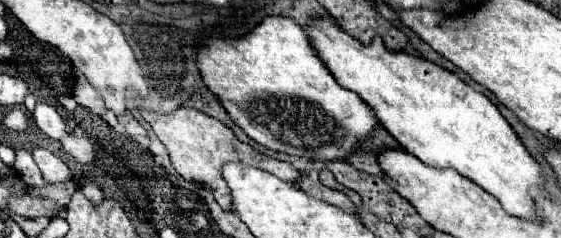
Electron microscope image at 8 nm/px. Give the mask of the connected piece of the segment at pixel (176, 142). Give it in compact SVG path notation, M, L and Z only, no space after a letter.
M178 106L172 114L156 114L156 112L140 112L142 118L152 126L154 134L160 138L160 142L166 146L168 154L170 154L170 162L174 166L174 170L188 182L198 182L204 188L208 188L214 196L214 200L226 208L232 210L232 200L230 200L230 190L226 188L226 182L222 180L222 164L224 162L242 162L242 164L250 164L256 168L262 168L278 178L282 178L284 182L296 182L300 172L294 170L288 162L270 158L260 154L258 150L254 150L252 146L240 142L230 128L226 128L220 120L214 120L212 116L206 116L194 108L186 108L186 106Z

